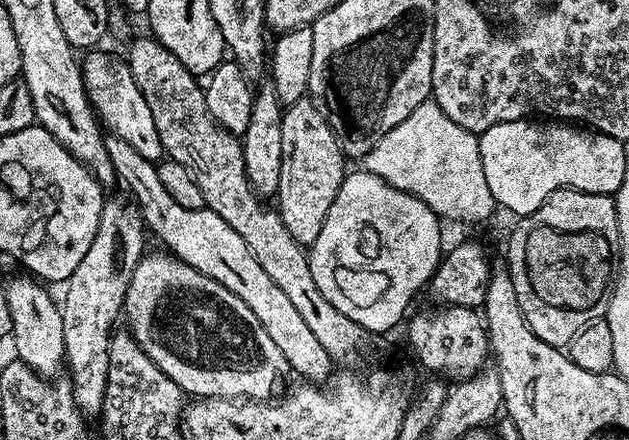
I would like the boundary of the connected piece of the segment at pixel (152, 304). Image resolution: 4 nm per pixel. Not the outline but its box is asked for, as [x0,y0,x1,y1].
[122,253,290,402]

